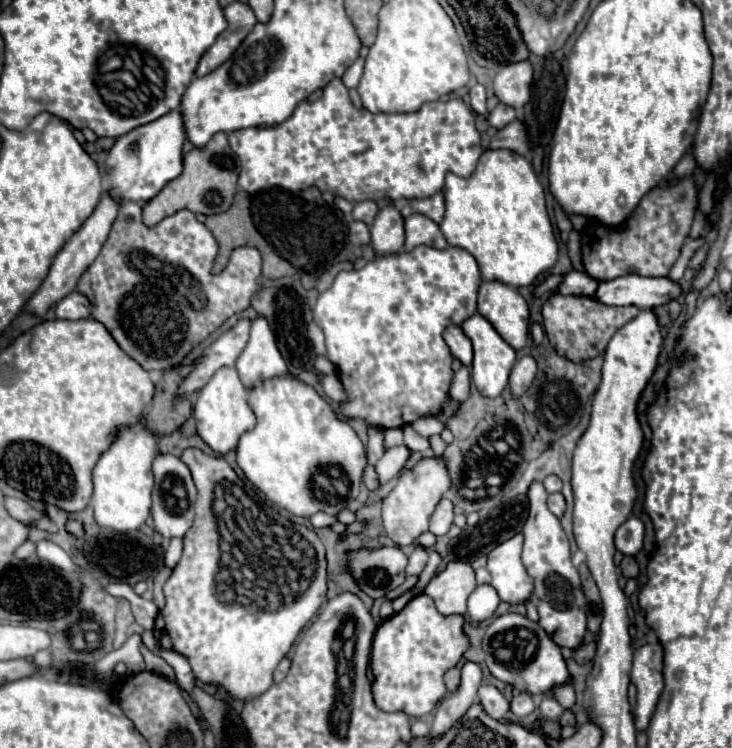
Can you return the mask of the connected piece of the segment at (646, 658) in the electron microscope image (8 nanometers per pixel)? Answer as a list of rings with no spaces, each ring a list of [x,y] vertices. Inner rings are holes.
[[[658,642],[644,644],[634,652],[632,664],[632,684],[636,686],[636,708],[634,708],[634,726],[636,730],[646,730],[650,716],[656,708],[658,696],[662,694],[662,646]]]

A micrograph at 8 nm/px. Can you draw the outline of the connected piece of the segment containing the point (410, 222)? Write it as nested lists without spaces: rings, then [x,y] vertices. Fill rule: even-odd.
[[[412,214],[406,218],[406,242],[404,250],[412,250],[414,246],[432,246],[432,248],[446,248],[448,242],[442,236],[440,228],[436,222],[422,214]]]

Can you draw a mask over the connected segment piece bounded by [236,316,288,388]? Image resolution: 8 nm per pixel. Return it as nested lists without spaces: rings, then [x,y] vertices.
[[[258,316],[250,328],[250,340],[236,360],[236,370],[246,388],[262,384],[262,380],[274,376],[286,376],[286,362],[274,342],[274,334],[266,324],[266,318]]]

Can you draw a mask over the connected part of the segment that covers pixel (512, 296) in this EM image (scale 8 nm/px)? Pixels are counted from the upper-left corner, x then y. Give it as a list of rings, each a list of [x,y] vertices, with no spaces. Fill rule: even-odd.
[[[482,282],[478,290],[478,314],[482,314],[514,350],[526,346],[530,310],[516,288],[500,282]]]

